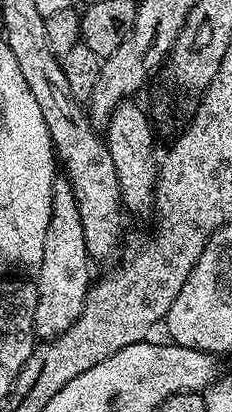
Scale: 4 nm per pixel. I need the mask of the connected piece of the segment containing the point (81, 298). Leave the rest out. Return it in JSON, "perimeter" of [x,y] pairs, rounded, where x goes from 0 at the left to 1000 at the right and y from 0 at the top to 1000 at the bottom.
{"perimeter":[[[284,427],[241,430],[228,456],[220,459],[220,512],[211,515],[211,553],[194,553],[194,602],[177,612],[177,650],[159,672],[147,677],[159,699],[159,748],[151,750],[151,816],[168,825],[216,825],[241,820],[263,806],[280,806],[302,796],[349,767],[349,748],[375,726],[375,706],[401,692],[401,672],[392,675],[392,655],[384,648],[384,629],[375,624],[375,604],[366,602],[366,561],[349,556],[349,515],[332,515],[332,476],[315,476],[315,456],[297,447]]]}

